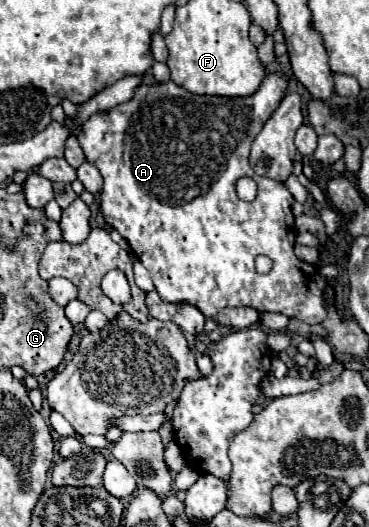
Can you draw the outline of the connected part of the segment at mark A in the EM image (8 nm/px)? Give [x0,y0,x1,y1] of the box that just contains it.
[78,74,326,324]

